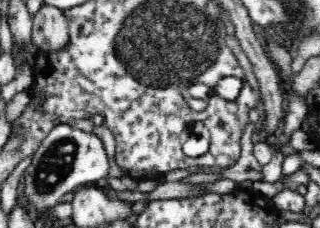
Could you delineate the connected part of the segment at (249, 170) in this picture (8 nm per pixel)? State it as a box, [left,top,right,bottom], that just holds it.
[218,123,263,183]

